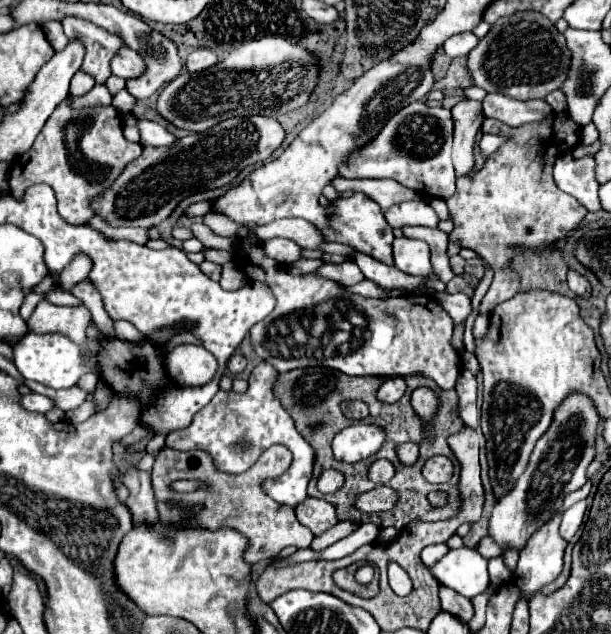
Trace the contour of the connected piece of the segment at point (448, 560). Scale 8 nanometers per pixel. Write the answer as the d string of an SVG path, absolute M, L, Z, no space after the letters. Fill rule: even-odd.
M474 548L450 550L442 556L430 572L438 582L456 590L466 598L474 598L488 588L488 560L480 556Z

